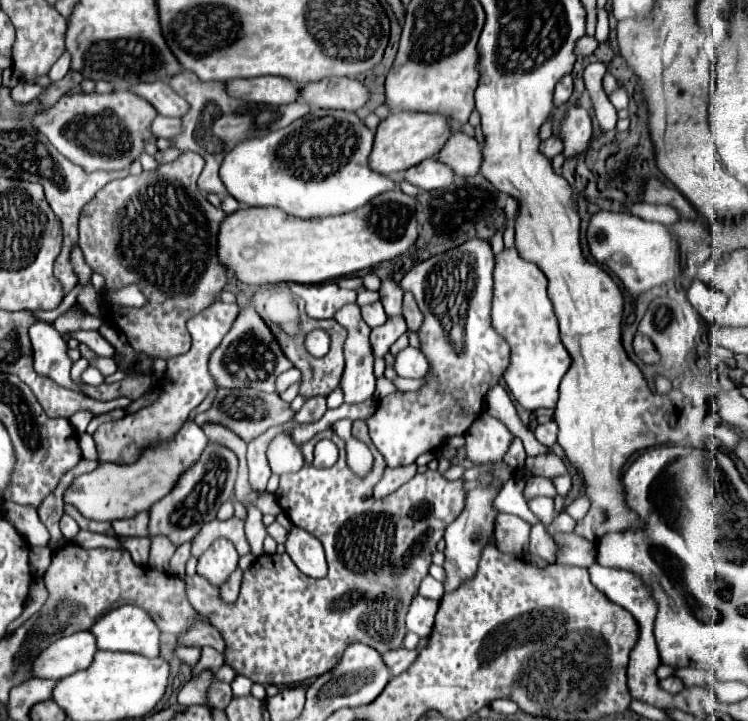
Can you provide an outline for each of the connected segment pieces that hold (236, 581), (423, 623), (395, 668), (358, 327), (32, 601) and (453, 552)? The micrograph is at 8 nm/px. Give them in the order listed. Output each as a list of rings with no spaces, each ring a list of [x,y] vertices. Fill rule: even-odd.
[[[237,567],[237,569],[229,575],[229,579],[221,585],[221,597],[223,597],[227,603],[235,603],[235,599],[237,599],[237,595],[239,595],[241,575],[243,575],[243,571]]]
[[[417,595],[407,613],[407,631],[417,633],[419,637],[429,637],[437,609],[439,609],[439,601]]]
[[[399,647],[397,651],[385,653],[383,659],[385,659],[385,665],[389,667],[391,675],[399,675],[399,673],[407,671],[413,665],[413,661],[417,659],[417,655],[419,655],[417,651],[409,651],[405,647]]]
[[[357,305],[343,307],[335,319],[347,327],[345,339],[345,371],[341,377],[341,389],[345,403],[361,403],[373,397],[375,375],[373,375],[373,349],[369,343],[369,327],[361,319]],[[345,311],[345,313],[343,313]]]
[[[37,577],[33,579],[31,587],[29,587],[29,597],[27,597],[27,603],[25,603],[25,609],[23,609],[23,615],[13,621],[7,628],[7,633],[13,632],[20,627],[33,613],[37,613],[41,609],[41,605],[45,603],[47,599],[47,591],[45,591],[45,585],[43,581]]]
[[[483,475],[481,481],[489,483],[491,487],[487,487],[487,489],[479,487],[479,489],[469,491],[463,513],[445,531],[445,563],[443,563],[443,569],[445,569],[443,587],[445,587],[445,591],[455,591],[463,581],[475,577],[481,551],[493,539],[493,525],[495,525],[495,517],[497,517],[497,513],[493,509],[493,499],[497,497],[503,483],[491,475]]]

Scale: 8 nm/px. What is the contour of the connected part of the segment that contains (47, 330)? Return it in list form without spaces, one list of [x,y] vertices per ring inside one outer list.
[[[37,321],[29,329],[29,337],[33,347],[33,369],[59,385],[81,393],[77,383],[73,383],[73,379],[69,377],[71,359],[67,355],[67,343],[59,335],[59,331],[49,323]]]

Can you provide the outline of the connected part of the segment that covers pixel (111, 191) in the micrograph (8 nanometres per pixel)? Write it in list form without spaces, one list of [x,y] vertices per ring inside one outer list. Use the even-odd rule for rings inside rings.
[[[183,153],[179,155],[175,161],[167,163],[167,165],[161,165],[157,171],[149,173],[149,171],[143,171],[141,175],[127,175],[123,179],[115,179],[111,183],[107,183],[103,189],[97,191],[97,195],[81,209],[81,217],[79,217],[79,247],[83,251],[83,257],[87,261],[87,265],[93,269],[93,273],[101,273],[105,277],[105,301],[109,303],[109,295],[127,287],[127,285],[137,285],[141,289],[141,293],[147,297],[147,305],[145,307],[109,307],[109,321],[113,323],[113,327],[123,333],[127,337],[127,343],[137,351],[137,353],[143,353],[147,357],[159,357],[159,359],[169,359],[169,357],[175,357],[175,355],[183,355],[189,351],[191,347],[191,339],[189,339],[189,331],[185,327],[185,323],[201,313],[203,309],[207,309],[209,305],[213,305],[217,301],[217,295],[221,293],[221,289],[225,287],[227,283],[227,271],[225,267],[219,265],[219,259],[217,259],[217,231],[219,231],[219,223],[221,219],[225,217],[225,213],[217,207],[213,207],[207,199],[205,199],[205,193],[201,193],[197,189],[197,177],[201,175],[203,171],[203,165],[205,161],[201,159],[201,155],[197,153]]]

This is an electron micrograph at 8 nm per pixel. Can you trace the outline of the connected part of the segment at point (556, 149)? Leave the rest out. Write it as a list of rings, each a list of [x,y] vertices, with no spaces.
[[[551,135],[549,139],[545,139],[545,141],[541,141],[541,153],[545,155],[545,157],[549,157],[549,159],[553,159],[557,153],[561,153],[563,151],[563,141],[561,139],[557,139],[555,135]]]

